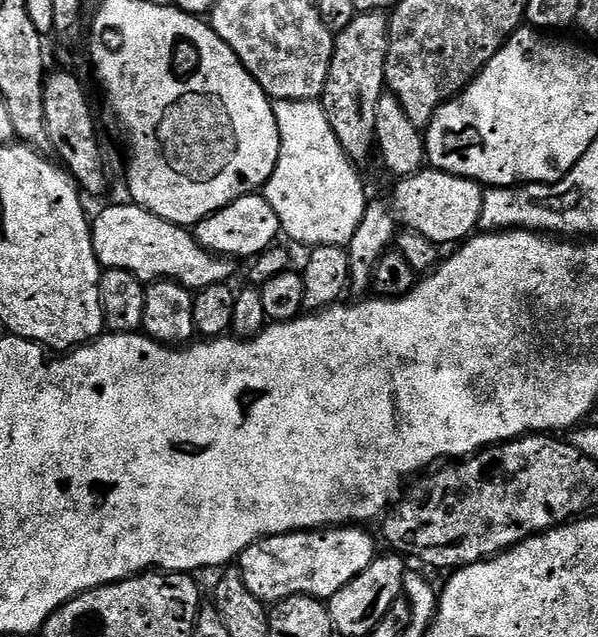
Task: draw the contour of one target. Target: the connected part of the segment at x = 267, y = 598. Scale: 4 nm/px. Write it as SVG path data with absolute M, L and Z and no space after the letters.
M359 524L345 526L328 526L321 530L294 530L288 534L278 534L257 540L245 552L241 552L237 559L237 569L245 588L257 596L264 604L274 604L285 600L289 596L304 594L310 598L326 600L332 598L345 584L349 584L377 557L375 542L366 534L364 527Z

